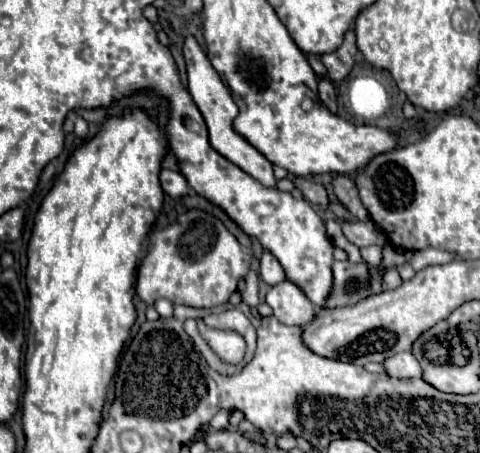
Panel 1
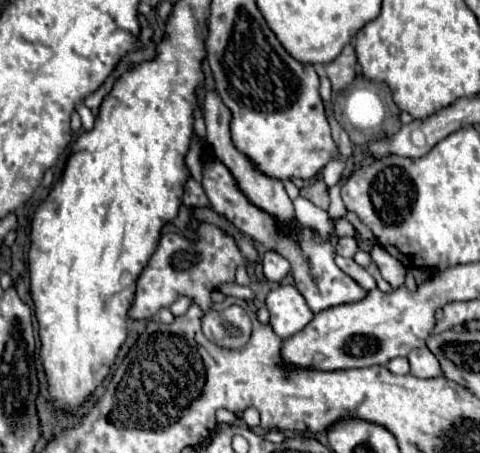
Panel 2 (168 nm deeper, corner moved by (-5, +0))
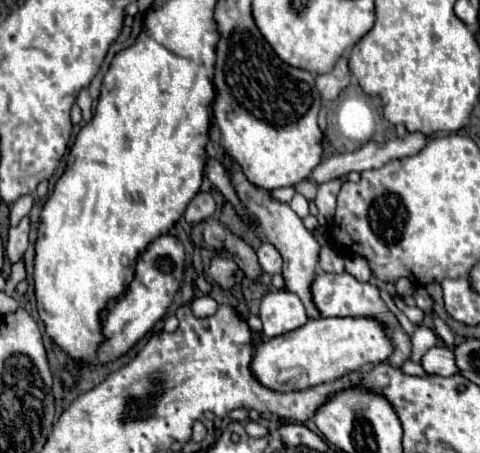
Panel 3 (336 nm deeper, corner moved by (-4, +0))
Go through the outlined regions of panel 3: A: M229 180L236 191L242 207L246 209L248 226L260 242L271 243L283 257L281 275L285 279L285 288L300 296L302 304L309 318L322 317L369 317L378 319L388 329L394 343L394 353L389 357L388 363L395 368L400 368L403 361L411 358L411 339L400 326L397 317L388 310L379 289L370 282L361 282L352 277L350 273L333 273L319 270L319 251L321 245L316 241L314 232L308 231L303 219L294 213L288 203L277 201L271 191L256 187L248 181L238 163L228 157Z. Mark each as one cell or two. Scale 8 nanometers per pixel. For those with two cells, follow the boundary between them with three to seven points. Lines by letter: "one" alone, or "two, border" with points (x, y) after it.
A: two, border (319, 270), (313, 276), (309, 285), (311, 300), (319, 315)

